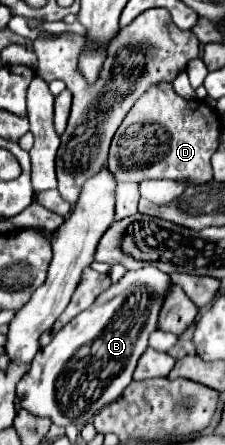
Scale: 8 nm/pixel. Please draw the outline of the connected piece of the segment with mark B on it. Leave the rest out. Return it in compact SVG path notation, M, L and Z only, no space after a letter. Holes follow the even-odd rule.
M146 266L140 270L128 270L116 284L112 284L106 292L102 292L90 308L80 312L76 318L72 318L54 338L48 346L40 348L36 354L30 370L22 376L22 380L16 386L16 396L22 404L22 408L30 410L36 416L48 416L56 426L84 426L92 422L94 414L102 410L106 404L120 398L122 390L132 382L132 374L136 370L138 358L148 348L148 338L152 332L158 330L158 314L162 308L162 302L170 290L170 284L174 286L172 278L168 274L162 274L156 266ZM88 346L88 354L80 356L82 348Z

